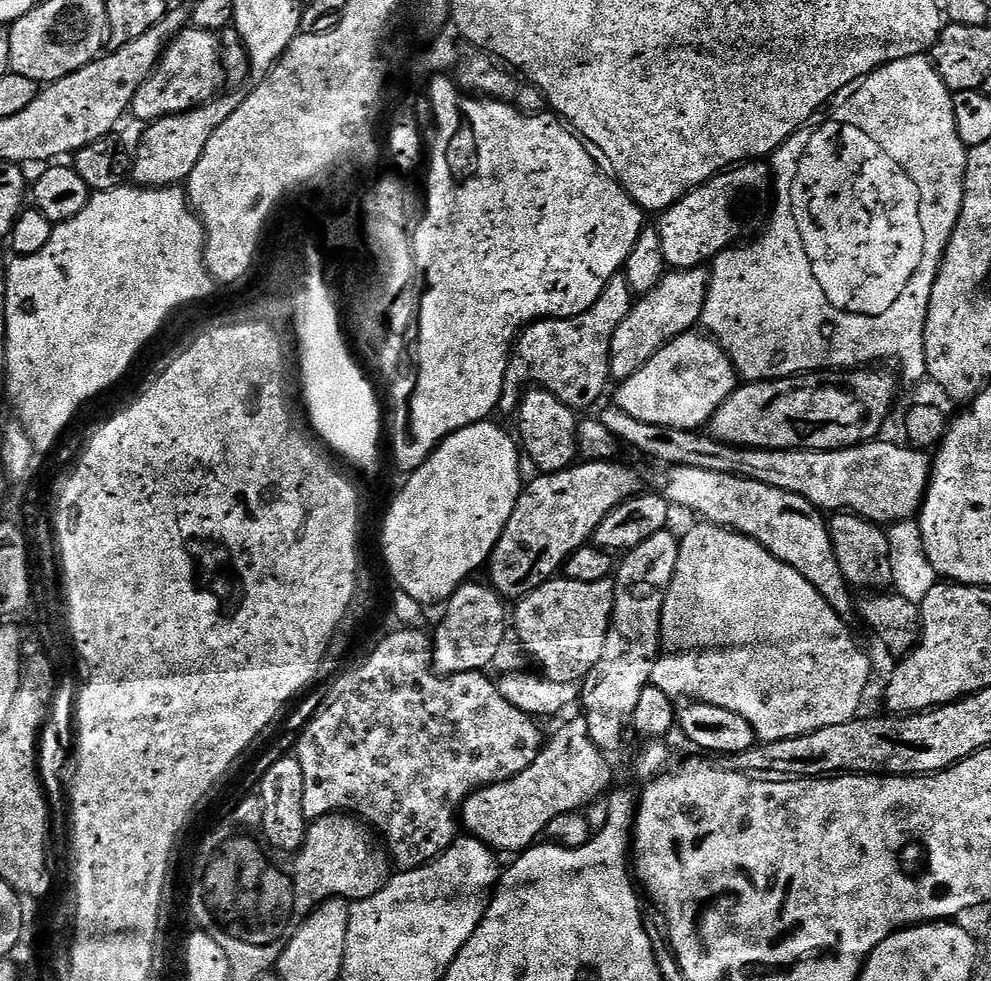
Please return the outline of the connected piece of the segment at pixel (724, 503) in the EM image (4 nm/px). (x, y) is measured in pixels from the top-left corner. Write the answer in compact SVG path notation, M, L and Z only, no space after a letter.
M675 466L667 469L668 477L664 480L662 495L669 505L680 508L689 508L697 512L700 518L708 522L719 522L733 532L741 532L744 536L758 541L761 546L772 556L777 556L784 564L790 565L798 574L802 574L826 598L828 605L841 614L853 611L853 589L850 587L848 577L844 575L844 568L836 556L836 548L832 545L832 535L828 532L828 520L821 509L816 508L806 498L757 480L747 480L734 473L722 474L714 470L698 470L697 468L678 468Z

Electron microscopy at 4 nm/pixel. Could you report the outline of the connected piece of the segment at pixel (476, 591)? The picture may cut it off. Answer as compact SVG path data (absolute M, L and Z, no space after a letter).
M466 582L462 584L460 587L456 589L449 597L447 601L446 607L448 607L448 613L444 616L444 621L440 624L440 629L437 632L434 632L434 639L432 641L432 663L434 665L435 671L441 674L454 674L460 672L472 672L472 671L481 671L487 669L487 665L492 663L494 658L497 656L502 642L504 640L504 636L506 634L506 612L504 610L503 597L500 596L495 589L492 589L489 585L482 586L480 584L472 584L473 582Z

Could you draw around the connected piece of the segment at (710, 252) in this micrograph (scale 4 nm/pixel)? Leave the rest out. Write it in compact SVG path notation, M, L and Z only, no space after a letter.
M764 162L745 163L715 182L693 188L677 204L663 209L661 216L664 217L658 221L665 265L672 270L699 268L705 262L715 260L719 252L724 252L739 241L736 239L740 236L740 223L747 208L748 228L752 234L756 234L761 231L766 210L771 209L773 204L774 180L769 165Z

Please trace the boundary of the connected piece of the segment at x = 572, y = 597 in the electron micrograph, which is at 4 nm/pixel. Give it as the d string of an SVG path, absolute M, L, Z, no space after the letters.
M553 578L540 584L534 591L519 597L516 604L516 636L520 644L536 659L541 673L549 680L560 683L579 681L588 675L588 670L602 650L614 610L615 583L611 579L590 582Z

